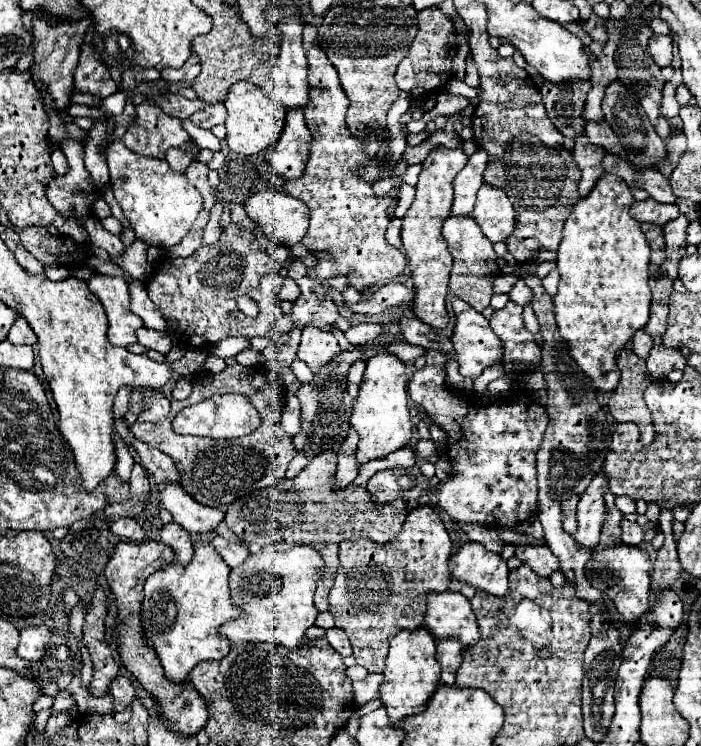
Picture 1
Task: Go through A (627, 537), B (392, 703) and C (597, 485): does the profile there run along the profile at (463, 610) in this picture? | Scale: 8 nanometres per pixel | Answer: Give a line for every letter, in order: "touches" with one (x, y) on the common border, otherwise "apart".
A: apart
B: touches (430, 633)
C: apart

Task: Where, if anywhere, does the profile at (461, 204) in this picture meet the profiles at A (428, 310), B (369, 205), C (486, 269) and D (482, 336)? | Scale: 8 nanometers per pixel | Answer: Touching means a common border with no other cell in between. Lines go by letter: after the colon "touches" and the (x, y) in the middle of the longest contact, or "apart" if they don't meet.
A: touches (453, 188)
B: apart
C: touches (460, 216)
D: apart

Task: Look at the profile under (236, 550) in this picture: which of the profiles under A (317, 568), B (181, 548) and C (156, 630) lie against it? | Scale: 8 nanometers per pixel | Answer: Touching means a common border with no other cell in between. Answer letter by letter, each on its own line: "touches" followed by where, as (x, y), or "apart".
A: touches (241, 562)
B: apart
C: touches (219, 555)

